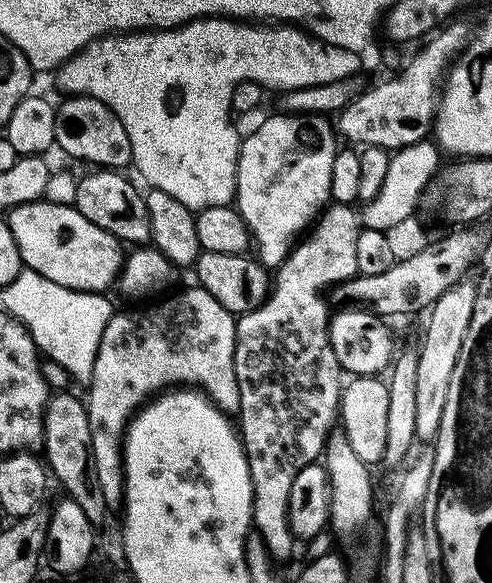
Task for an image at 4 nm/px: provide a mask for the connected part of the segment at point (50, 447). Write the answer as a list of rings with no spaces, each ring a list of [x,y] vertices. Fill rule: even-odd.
[[[59,393],[50,398],[47,402],[47,412],[43,414],[43,444],[42,452],[47,452],[45,456],[46,464],[49,466],[50,472],[57,480],[63,484],[63,489],[68,498],[77,503],[77,507],[81,507],[81,511],[85,511],[85,519],[91,521],[92,526],[99,527],[99,524],[109,516],[109,510],[105,503],[105,495],[101,495],[101,483],[95,474],[95,463],[91,460],[91,428],[89,427],[89,415],[87,414],[87,406],[82,400],[79,401],[71,393]]]

